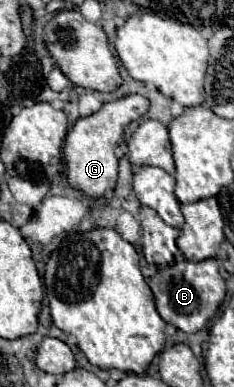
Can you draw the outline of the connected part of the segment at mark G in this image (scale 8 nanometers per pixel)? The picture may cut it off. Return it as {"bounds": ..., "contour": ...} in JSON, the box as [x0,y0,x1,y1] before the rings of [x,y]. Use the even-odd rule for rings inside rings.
{"bounds":[63,96,149,198],"contour":[[[125,96],[115,102],[103,104],[103,108],[87,118],[79,118],[73,128],[69,130],[63,146],[63,158],[65,158],[65,170],[67,170],[67,184],[71,188],[81,190],[83,194],[91,198],[103,198],[109,190],[115,188],[117,182],[117,156],[115,146],[121,138],[125,126],[147,112],[149,102],[143,96]]]}

